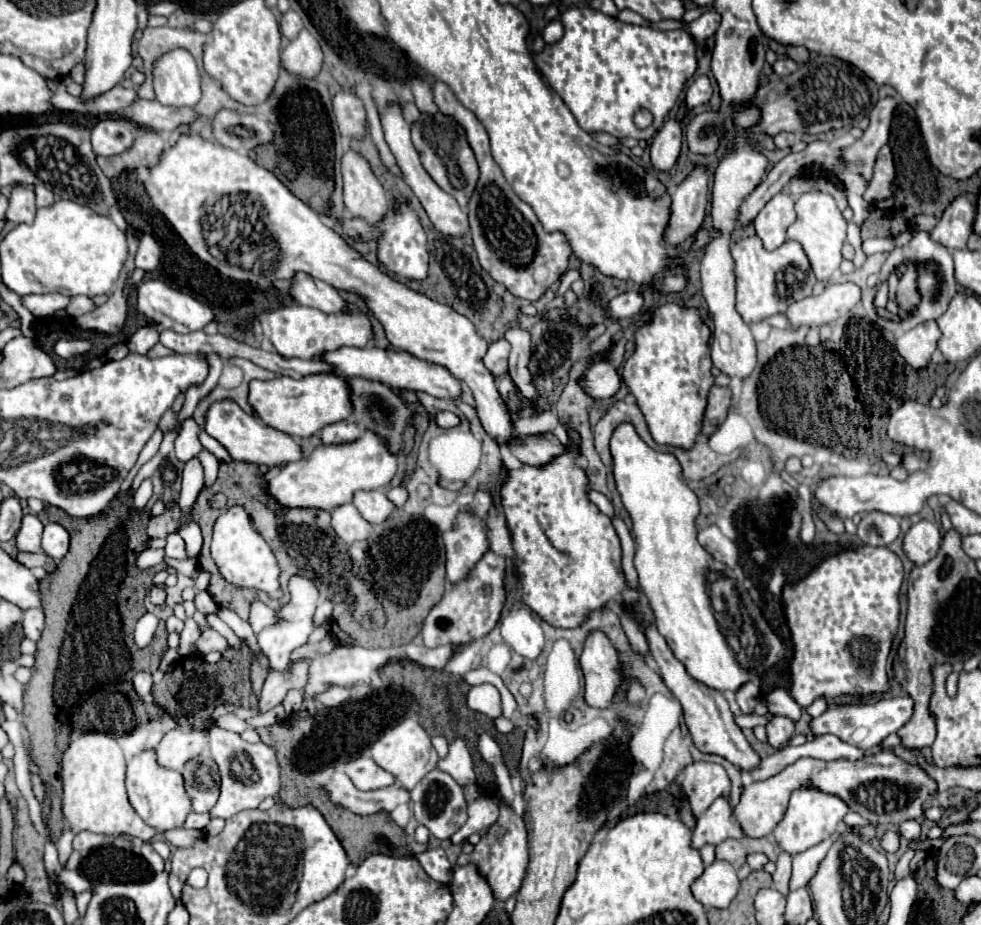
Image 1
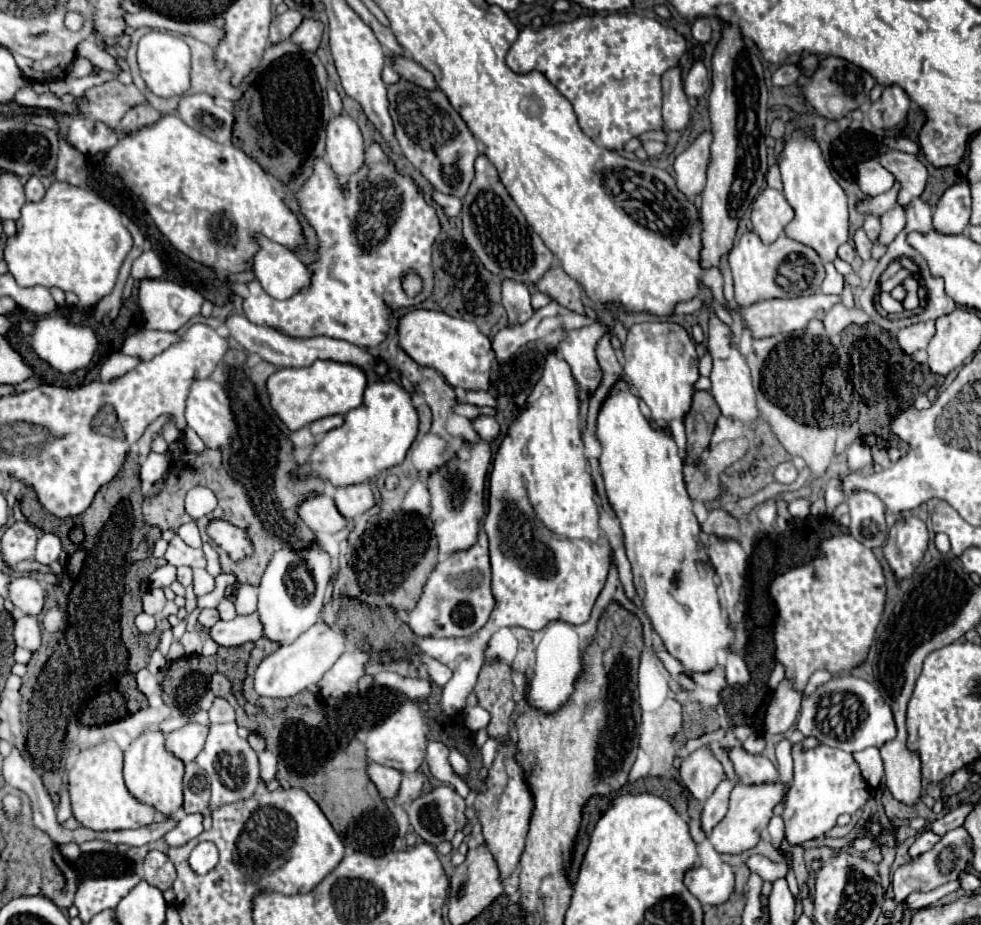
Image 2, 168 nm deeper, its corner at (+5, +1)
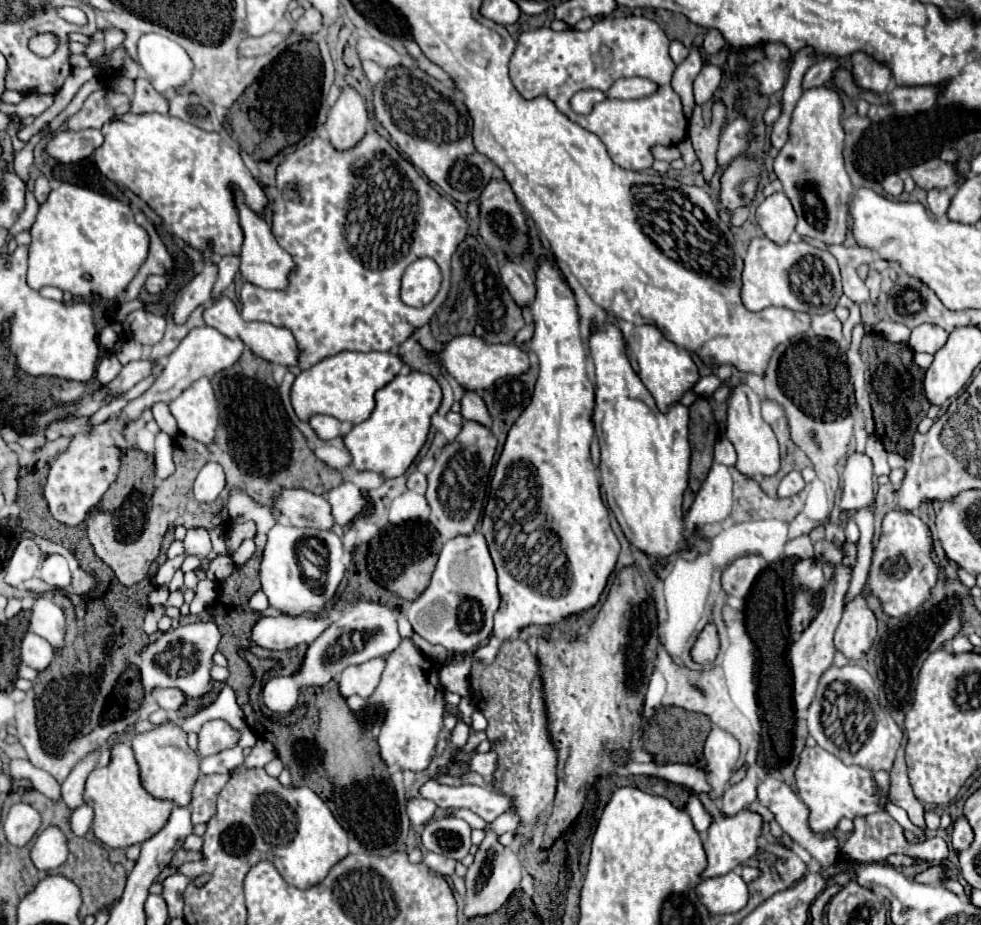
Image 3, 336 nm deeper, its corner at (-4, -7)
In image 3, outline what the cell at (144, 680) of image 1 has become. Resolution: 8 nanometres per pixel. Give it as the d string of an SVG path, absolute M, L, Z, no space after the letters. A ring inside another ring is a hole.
M154 688L152 696L160 704L160 708L168 712L176 712L184 702L184 694L178 688Z

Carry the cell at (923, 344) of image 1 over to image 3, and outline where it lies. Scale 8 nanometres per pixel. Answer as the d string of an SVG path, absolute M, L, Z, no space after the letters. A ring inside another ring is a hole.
M922 324L912 330L908 344L914 352L934 354L938 348L944 346L946 340L948 340L948 332L944 328L934 326L934 324Z

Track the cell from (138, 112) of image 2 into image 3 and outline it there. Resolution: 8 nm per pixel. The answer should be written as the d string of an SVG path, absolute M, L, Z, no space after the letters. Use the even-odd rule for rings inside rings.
M136 78L136 92L132 96L132 114L158 112L168 114L168 100L148 84L146 78Z

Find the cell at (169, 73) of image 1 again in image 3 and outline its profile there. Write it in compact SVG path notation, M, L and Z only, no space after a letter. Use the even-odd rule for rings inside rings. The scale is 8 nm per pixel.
M144 34L140 38L138 60L146 78L160 94L182 88L194 72L188 52L178 42L160 34Z

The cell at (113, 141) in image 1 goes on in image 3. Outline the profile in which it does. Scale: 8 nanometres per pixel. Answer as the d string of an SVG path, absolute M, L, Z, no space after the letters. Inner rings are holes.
M80 130L80 132L56 132L48 140L46 152L52 158L58 158L60 162L78 162L82 158L88 158L104 144L104 136L100 130Z

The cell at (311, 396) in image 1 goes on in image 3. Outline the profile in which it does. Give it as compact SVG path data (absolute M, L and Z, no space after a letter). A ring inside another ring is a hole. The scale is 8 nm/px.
M340 352L328 356L308 370L302 370L290 390L296 416L308 422L316 414L334 416L340 422L364 422L376 408L376 392L384 388L402 368L400 356L390 352Z

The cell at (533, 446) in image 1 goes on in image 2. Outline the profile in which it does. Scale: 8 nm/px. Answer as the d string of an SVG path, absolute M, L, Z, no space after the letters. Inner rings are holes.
M477 416L475 420L471 420L471 424L473 424L475 432L487 442L491 442L499 434L499 424L493 416Z

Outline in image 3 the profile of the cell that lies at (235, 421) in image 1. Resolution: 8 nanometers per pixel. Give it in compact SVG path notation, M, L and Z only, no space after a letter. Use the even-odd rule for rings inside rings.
M200 378L196 384L186 388L170 404L170 412L174 414L182 434L202 444L214 442L218 426L218 400L208 378Z

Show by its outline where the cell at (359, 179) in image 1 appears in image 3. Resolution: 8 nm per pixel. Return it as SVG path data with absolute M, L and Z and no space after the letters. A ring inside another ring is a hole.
M346 86L338 102L328 112L326 130L332 146L340 152L354 148L364 138L368 124L370 120L360 94L354 88Z

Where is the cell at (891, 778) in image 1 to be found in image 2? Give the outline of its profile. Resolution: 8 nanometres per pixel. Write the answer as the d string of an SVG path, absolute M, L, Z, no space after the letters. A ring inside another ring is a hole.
M779 782L759 784L759 786L737 784L731 792L729 810L727 810L725 818L707 834L707 840L713 844L713 848L719 854L741 854L741 852L753 848L759 842L761 830L769 824L769 820L773 816L773 806L779 804L785 790L787 790L787 786L783 786Z

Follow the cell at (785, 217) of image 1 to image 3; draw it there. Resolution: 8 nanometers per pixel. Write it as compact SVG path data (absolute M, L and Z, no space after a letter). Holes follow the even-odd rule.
M786 194L768 196L756 210L756 222L774 244L786 244L796 228L796 214Z

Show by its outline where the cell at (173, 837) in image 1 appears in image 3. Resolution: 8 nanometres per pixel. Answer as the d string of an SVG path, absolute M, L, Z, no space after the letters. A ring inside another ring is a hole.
M126 742L112 748L112 758L108 766L94 768L90 772L86 780L84 802L94 810L94 836L108 848L126 848L152 838L168 822L168 816L174 808L172 802L156 800L148 796L148 792L144 792L134 752Z

